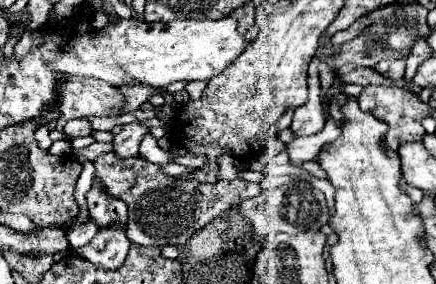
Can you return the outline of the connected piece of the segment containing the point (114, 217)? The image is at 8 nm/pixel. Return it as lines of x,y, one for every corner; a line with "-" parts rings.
93,178
93,186
85,198
87,198
87,206
89,206
89,216
101,228
107,224
115,224
119,220
127,222
127,204
111,194
107,194
103,184
97,178

